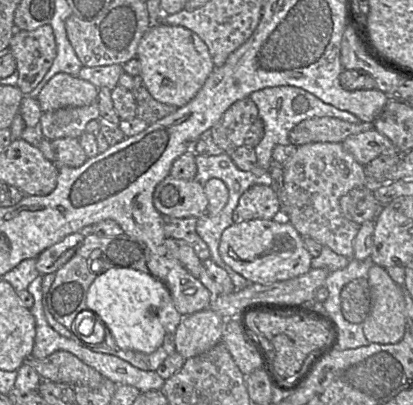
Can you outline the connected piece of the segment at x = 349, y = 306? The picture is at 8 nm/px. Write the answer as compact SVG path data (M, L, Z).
M366 278L348 282L340 292L341 312L350 323L361 324L370 312L371 295Z

